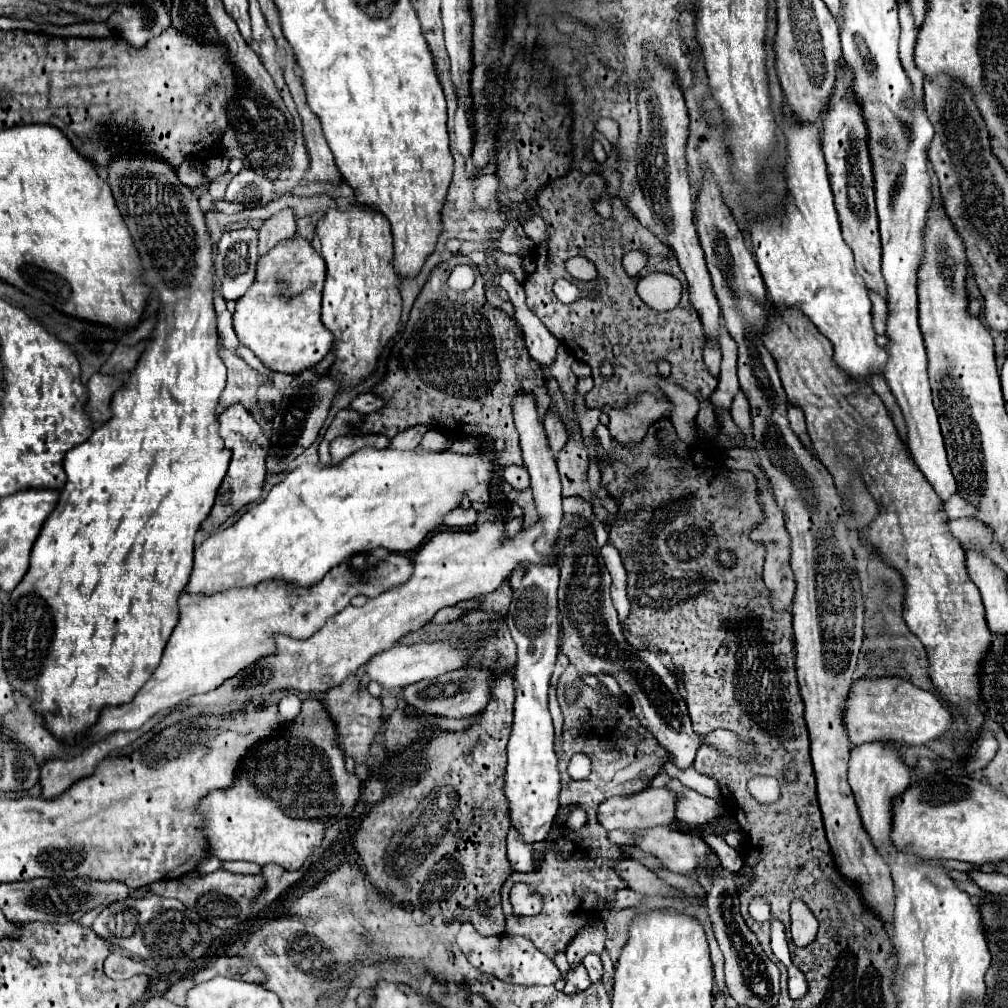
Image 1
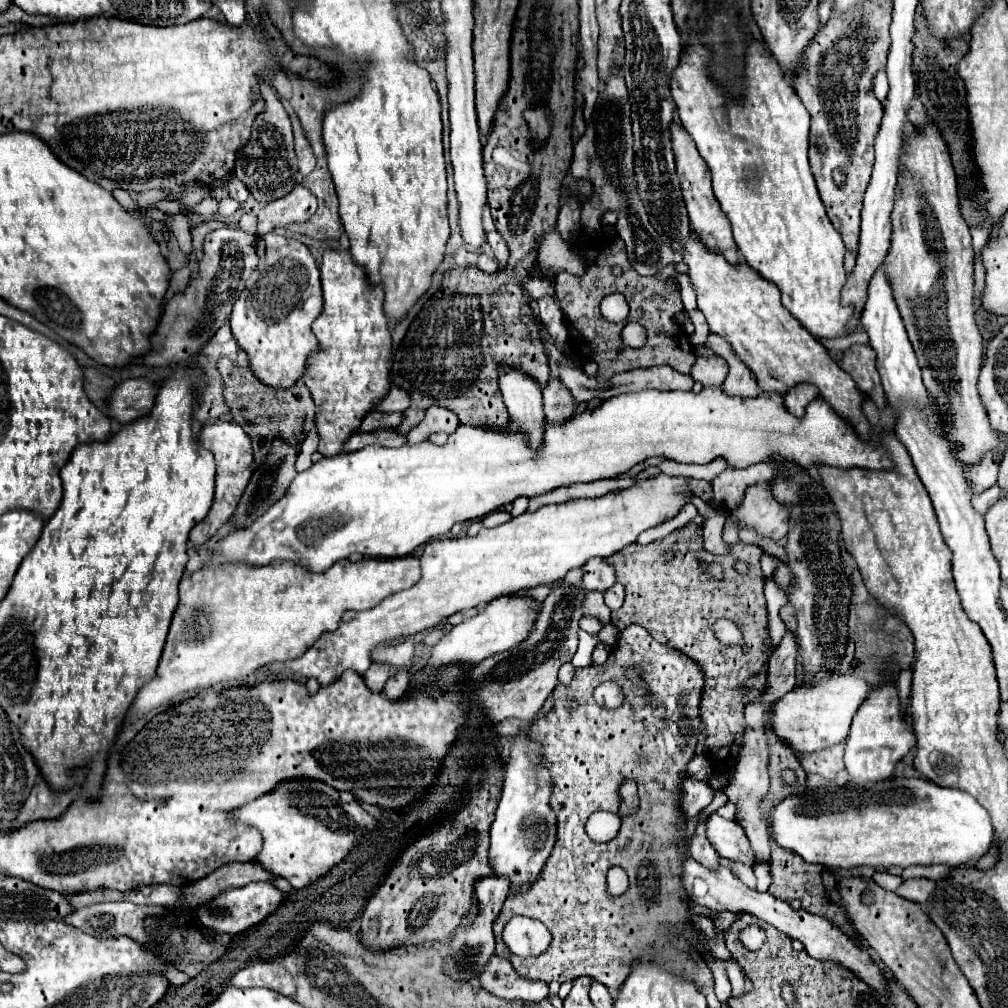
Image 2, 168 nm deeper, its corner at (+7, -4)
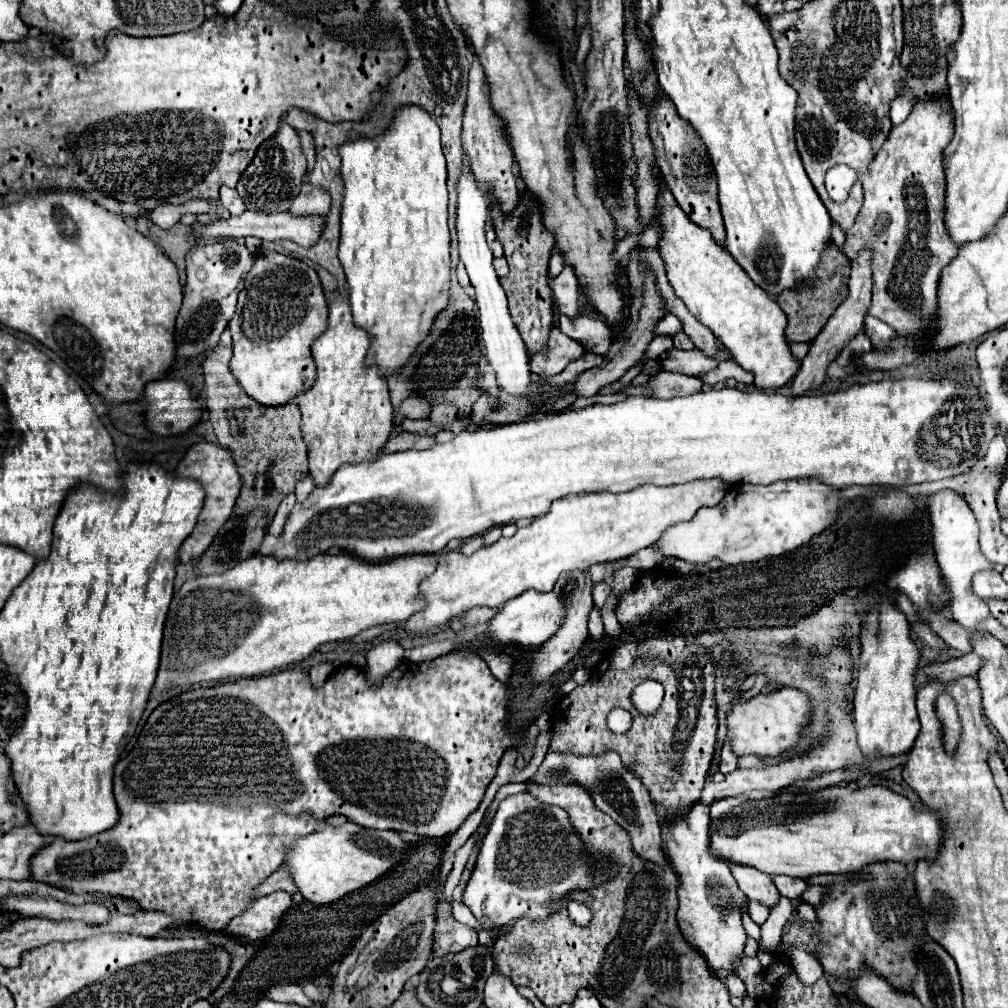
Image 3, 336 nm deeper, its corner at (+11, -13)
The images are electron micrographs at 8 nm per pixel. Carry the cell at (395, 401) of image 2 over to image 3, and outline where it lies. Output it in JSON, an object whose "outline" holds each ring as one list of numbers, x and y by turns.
{"outline":[[410,396,400,402,400,414,406,418,426,418,430,414,430,406,424,404,424,400]]}

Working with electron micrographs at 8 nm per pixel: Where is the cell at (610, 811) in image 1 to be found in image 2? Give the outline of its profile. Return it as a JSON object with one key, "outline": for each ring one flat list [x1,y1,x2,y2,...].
{"outline":[[688,777,688,779,682,783,682,801,680,801,682,811,684,811,684,817,686,817,686,819,696,817,706,805,712,803,714,793,716,793,716,791,710,787,710,783]]}

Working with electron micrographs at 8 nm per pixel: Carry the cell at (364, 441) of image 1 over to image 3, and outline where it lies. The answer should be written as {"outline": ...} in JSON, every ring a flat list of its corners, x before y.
{"outline":[[392,432,388,442,380,452,400,452,400,450,426,450,432,448,436,442,432,436,420,436,410,432]]}

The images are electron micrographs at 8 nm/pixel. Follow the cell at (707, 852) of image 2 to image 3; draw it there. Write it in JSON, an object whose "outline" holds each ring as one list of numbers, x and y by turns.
{"outline":[[700,802,696,804,696,808,692,808,692,812,688,812,688,816,684,816,684,820,676,820,676,824,668,824,666,830,662,830,664,836,664,848,672,860,672,866,676,868,676,874,680,876,680,928,684,928,684,936,692,936,692,944,696,944,696,948,700,948,700,952,704,952,704,956,708,956,708,962,712,964,712,968,726,970,730,972,734,968,732,958,734,956,742,956,744,950,744,940,746,940,746,932,740,920,740,906,744,904,746,896,740,892,736,880,730,874,730,868,724,860,720,860,718,856,712,854,710,850,710,812,708,808,704,808]]}

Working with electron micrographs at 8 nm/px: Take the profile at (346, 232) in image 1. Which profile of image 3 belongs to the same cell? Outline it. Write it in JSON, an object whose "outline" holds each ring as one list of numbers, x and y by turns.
{"outline":[[332,292,328,298,328,328,312,344,316,380,312,388,296,396,296,404,300,406,300,412,302,412,302,432,308,446,308,462,310,462,310,474,314,478,314,484,326,484,332,472,340,464,376,458,378,450,384,446,384,442,388,440,392,432,394,408,390,404,386,378,380,374,376,364,372,366,366,364,370,342,372,342,370,334,352,322,348,298,344,298,340,292]]}

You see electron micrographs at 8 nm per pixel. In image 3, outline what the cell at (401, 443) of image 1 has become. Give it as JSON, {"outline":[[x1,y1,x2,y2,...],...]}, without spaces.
{"outline":[[436,404,428,416,428,420,436,426,450,426,456,420,456,408,448,404]]}

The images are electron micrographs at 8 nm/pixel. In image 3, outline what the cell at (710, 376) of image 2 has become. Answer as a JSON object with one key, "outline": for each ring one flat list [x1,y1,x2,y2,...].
{"outline":[[670,348,666,354,662,354,662,368,669,372,678,372,702,378,706,372,715,369,718,361,706,356,697,348,684,351,678,348]]}

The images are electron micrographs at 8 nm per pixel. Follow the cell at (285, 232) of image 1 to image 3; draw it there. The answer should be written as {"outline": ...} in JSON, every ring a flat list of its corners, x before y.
{"outline":[[302,184,300,194,292,200,292,208,288,210,292,216,324,216,328,212,328,194,320,192,320,188,312,188,310,184]]}

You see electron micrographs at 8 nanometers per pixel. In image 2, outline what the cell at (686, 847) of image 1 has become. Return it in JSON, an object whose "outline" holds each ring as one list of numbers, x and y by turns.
{"outline":[[686,857,682,865,682,881,690,895,690,899,698,905,710,907,714,911,730,911,730,913,750,913,770,925,774,925,778,931,788,935,790,939,798,939,810,957,820,961,840,961,842,967,848,967,856,977,860,977,864,983,870,983,874,991,880,991,880,995,888,995,888,977,884,975,882,967,870,957,868,949,860,947,850,935,844,935,840,927,836,927,832,921,826,921,824,917,816,917,804,909,792,909,786,901,776,899,770,893,760,893,754,889,748,889,740,879,736,879,726,867,718,867,716,871,706,869,692,857]]}

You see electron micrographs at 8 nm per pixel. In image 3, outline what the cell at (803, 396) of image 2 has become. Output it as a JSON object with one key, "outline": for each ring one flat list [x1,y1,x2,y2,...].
{"outline":[[862,248,858,252,858,256,850,262,852,270,850,270,850,280,848,280,848,296,834,310,834,314,828,318,828,324,822,328,822,332,814,338,814,342,810,346,810,352,802,360,800,372,792,380,792,386,790,386,792,396,802,396,802,394,818,390,826,380,826,370,828,370,830,362,862,330,864,316,868,314,868,306,870,306,870,292,872,292,872,268,870,268,870,264,872,264,872,250,870,248]]}

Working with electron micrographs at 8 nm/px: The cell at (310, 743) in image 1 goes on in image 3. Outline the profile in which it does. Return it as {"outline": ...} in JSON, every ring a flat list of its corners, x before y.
{"outline":[[326,820,316,822,314,832,300,836,286,850,284,866,290,870,298,892,312,904,330,904,382,876,396,866,408,848,394,830,372,830,354,822,330,826]]}

